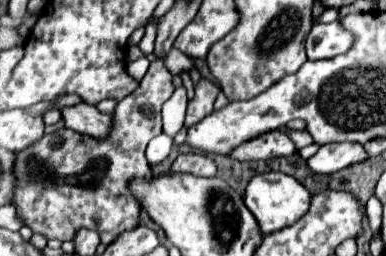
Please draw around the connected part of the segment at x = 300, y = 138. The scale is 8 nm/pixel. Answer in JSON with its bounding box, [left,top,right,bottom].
[287,130,313,150]

